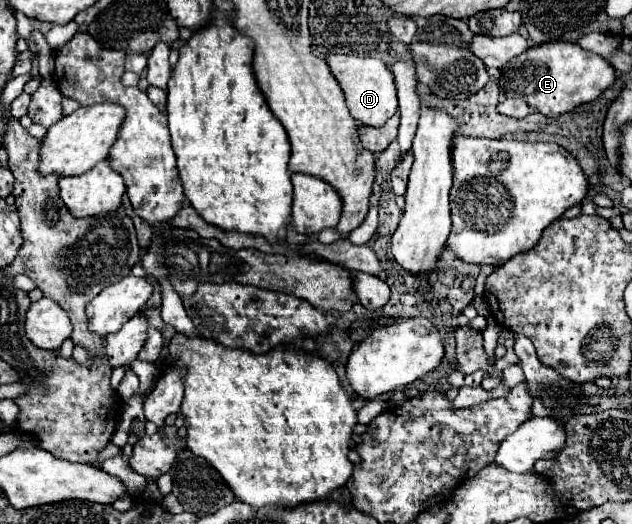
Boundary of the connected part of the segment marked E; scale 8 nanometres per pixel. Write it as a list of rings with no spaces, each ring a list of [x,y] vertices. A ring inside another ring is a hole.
[[[546,42],[522,52],[502,68],[502,88],[510,98],[522,98],[530,108],[548,118],[570,112],[578,104],[596,100],[610,84],[616,82],[616,70],[598,54],[592,54],[570,42]]]

